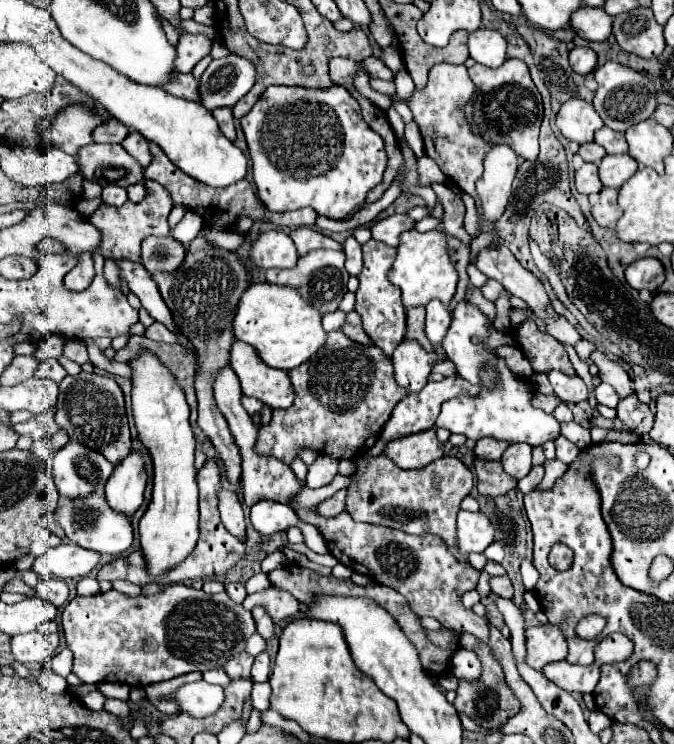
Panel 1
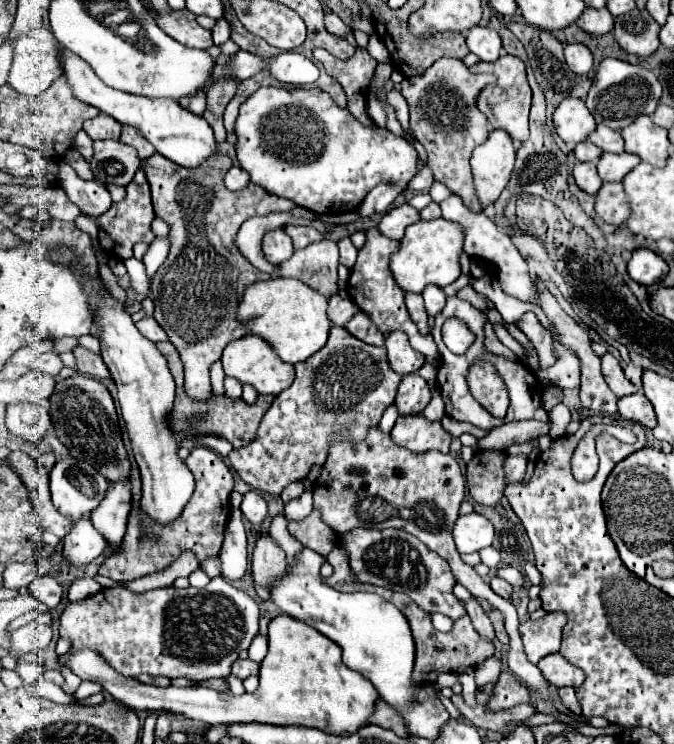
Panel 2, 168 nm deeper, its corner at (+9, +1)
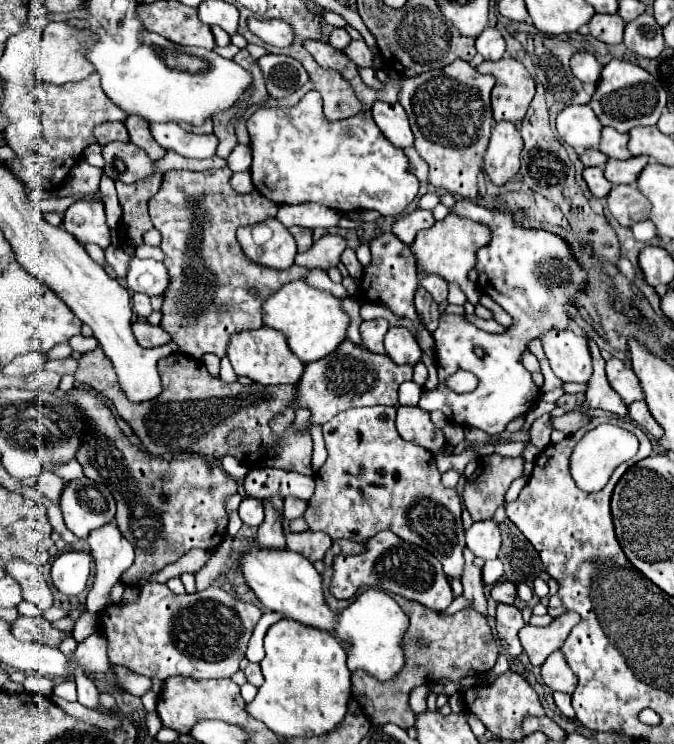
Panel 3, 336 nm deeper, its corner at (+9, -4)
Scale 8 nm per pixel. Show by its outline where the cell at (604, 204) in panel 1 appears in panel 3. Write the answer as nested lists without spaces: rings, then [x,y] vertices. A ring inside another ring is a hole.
[[[615,185],[607,195],[607,201],[609,211],[623,227],[631,227],[639,221],[649,219],[651,203],[647,197],[643,197],[637,185]]]

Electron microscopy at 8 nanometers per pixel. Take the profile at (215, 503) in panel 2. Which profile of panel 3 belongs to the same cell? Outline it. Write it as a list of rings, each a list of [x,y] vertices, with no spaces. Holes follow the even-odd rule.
[[[85,389],[69,397],[83,407],[93,427],[77,453],[77,461],[89,479],[111,489],[117,499],[115,523],[135,549],[135,563],[123,573],[121,581],[131,587],[143,587],[153,573],[177,561],[189,549],[199,547],[213,551],[223,541],[227,527],[223,499],[237,493],[237,483],[205,457],[189,457],[185,461],[163,461],[161,457],[153,457],[129,443],[105,403]]]

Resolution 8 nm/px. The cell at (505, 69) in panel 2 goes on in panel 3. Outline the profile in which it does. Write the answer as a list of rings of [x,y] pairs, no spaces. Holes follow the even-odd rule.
[[[513,57],[483,61],[477,71],[491,73],[497,79],[491,93],[495,121],[511,121],[519,125],[535,95],[535,81],[529,71]]]

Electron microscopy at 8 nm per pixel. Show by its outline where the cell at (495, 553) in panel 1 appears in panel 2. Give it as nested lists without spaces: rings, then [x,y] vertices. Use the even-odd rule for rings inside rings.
[[[487,546],[487,548],[479,550],[479,556],[481,556],[483,564],[487,564],[489,568],[497,568],[497,564],[499,564],[499,552],[493,546]]]

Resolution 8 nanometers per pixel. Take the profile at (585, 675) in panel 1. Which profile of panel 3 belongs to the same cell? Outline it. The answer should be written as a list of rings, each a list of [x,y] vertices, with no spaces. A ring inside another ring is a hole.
[[[555,651],[545,659],[545,663],[541,665],[541,677],[545,685],[551,687],[553,691],[571,695],[577,687],[577,675],[569,669],[563,651]]]

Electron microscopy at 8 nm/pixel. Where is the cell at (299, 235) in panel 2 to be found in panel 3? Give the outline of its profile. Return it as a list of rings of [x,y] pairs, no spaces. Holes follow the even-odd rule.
[[[289,227],[289,233],[295,237],[297,241],[297,251],[303,253],[313,245],[313,231],[307,227]]]

